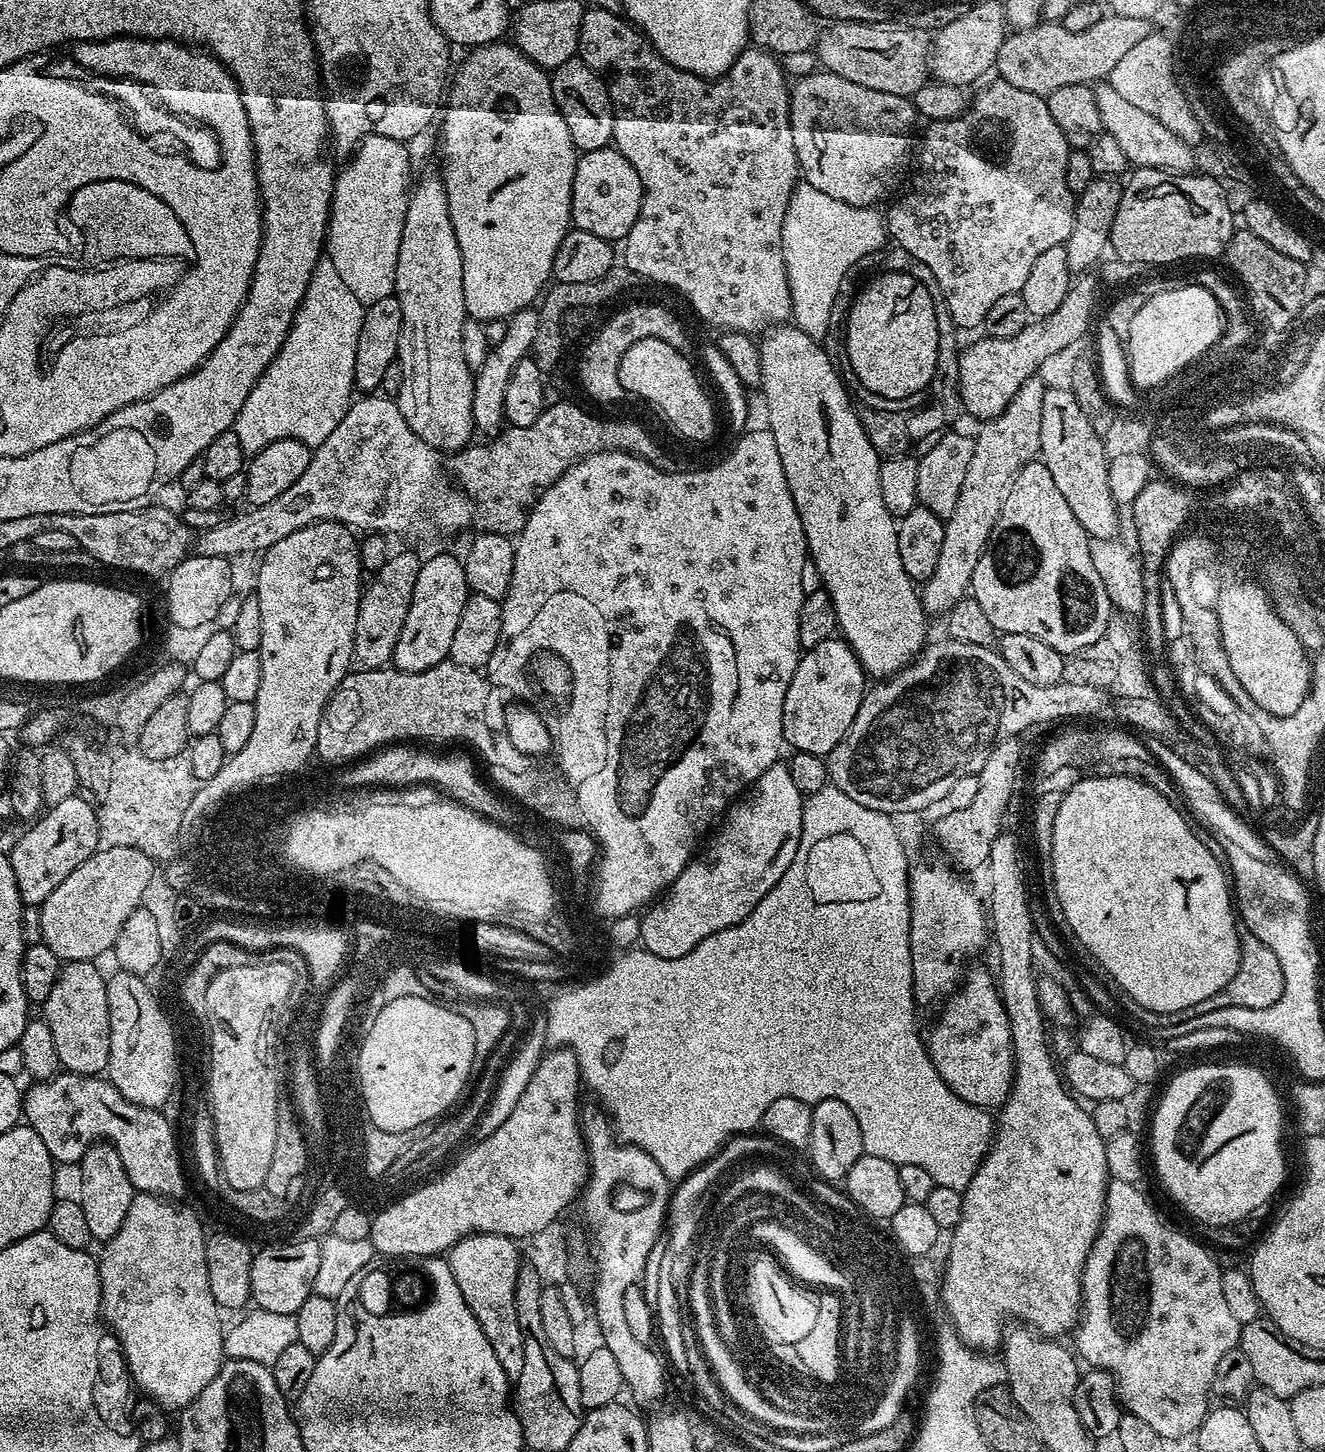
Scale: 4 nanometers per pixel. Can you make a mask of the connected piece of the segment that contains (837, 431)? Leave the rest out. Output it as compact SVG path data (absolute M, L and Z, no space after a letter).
M772 326L759 337L758 345L761 356L761 382L759 387L762 391L764 390L764 404L768 407L766 427L768 431L774 434L774 442L778 446L778 458L782 458L782 470L786 474L788 489L794 498L800 521L804 527L806 548L810 553L811 563L816 565L820 575L823 591L827 592L828 597L832 600L839 635L851 646L858 658L858 662L869 677L890 677L898 669L909 663L925 647L924 619L926 619L926 613L917 589L916 592L912 589L915 588L914 582L908 577L906 570L902 570L902 558L898 554L897 521L894 519L892 512L886 510L886 502L882 502L882 486L878 482L878 470L880 469L882 456L870 444L870 439L867 438L866 430L860 421L861 413L852 409L852 404L848 401L848 392L844 389L843 382L840 381L843 380L841 373L837 372L835 365L830 362L821 341L810 338L802 329L795 326Z

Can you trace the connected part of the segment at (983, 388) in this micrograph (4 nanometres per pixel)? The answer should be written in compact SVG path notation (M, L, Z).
M1081 273L1073 281L1065 301L1053 314L1029 321L1021 333L1010 339L982 336L967 349L965 347L959 353L960 397L965 413L985 421L1004 412L1022 385L1039 373L1040 366L1074 345L1087 332L1094 314L1098 288L1100 281L1095 273Z

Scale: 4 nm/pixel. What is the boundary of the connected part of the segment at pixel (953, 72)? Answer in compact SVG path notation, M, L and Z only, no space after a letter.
M993 4L974 6L968 14L955 19L935 33L930 44L930 72L937 81L967 86L979 76L990 73L996 67L998 50L1006 31L1001 27L1000 10Z

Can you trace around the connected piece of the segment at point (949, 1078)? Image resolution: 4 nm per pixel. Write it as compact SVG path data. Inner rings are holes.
M972 972L963 977L964 985L944 1004L944 1017L932 1028L932 1033L926 1036L928 1055L931 1056L941 1078L966 1102L985 1110L999 1109L1004 1099L1012 1089L1012 1077L1016 1074L1016 1063L1012 1053L1010 1038L1010 1022L1000 1001L1000 990L997 981L988 972Z

